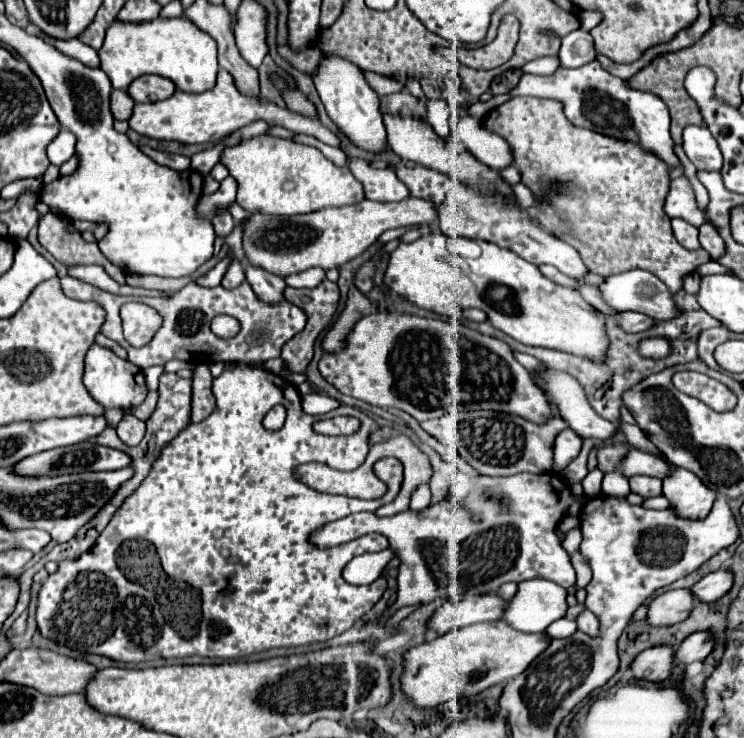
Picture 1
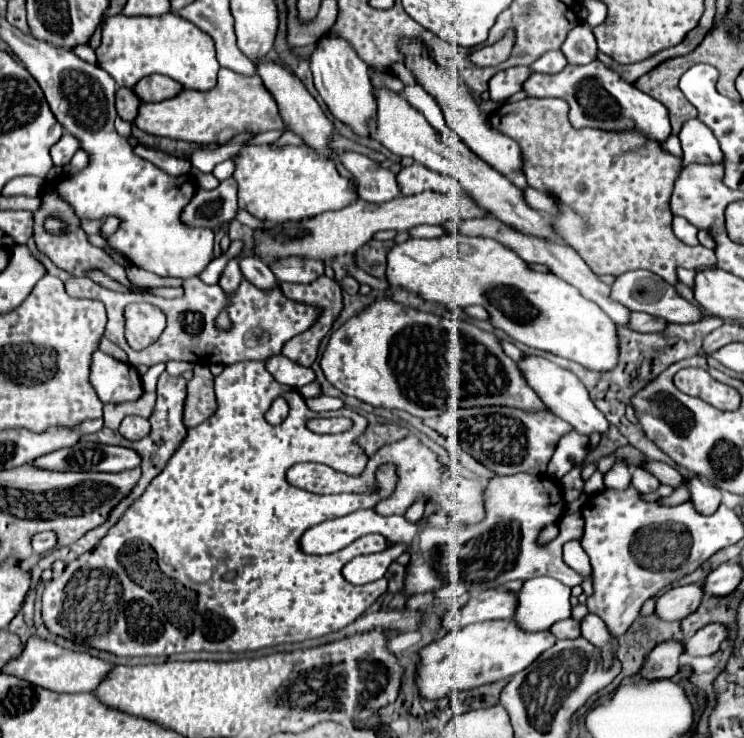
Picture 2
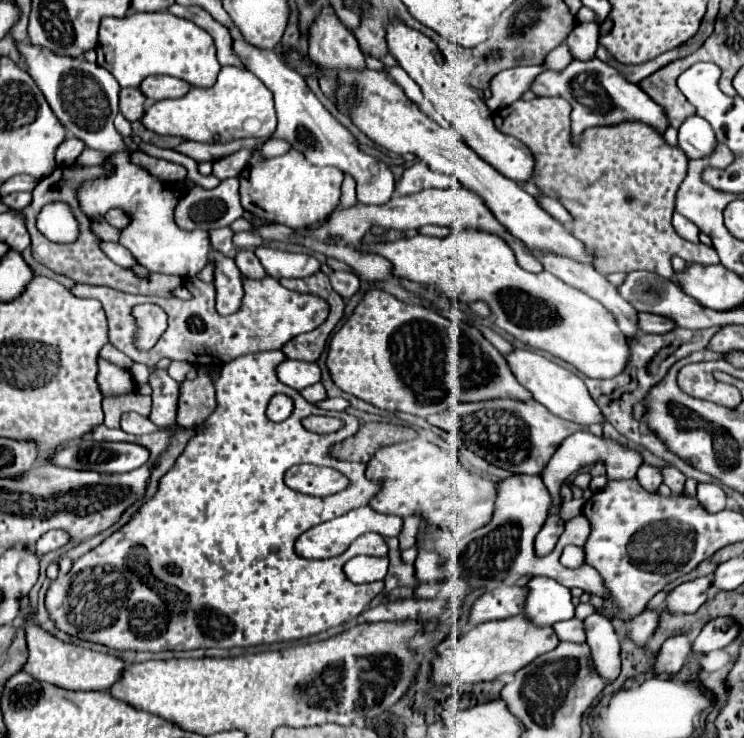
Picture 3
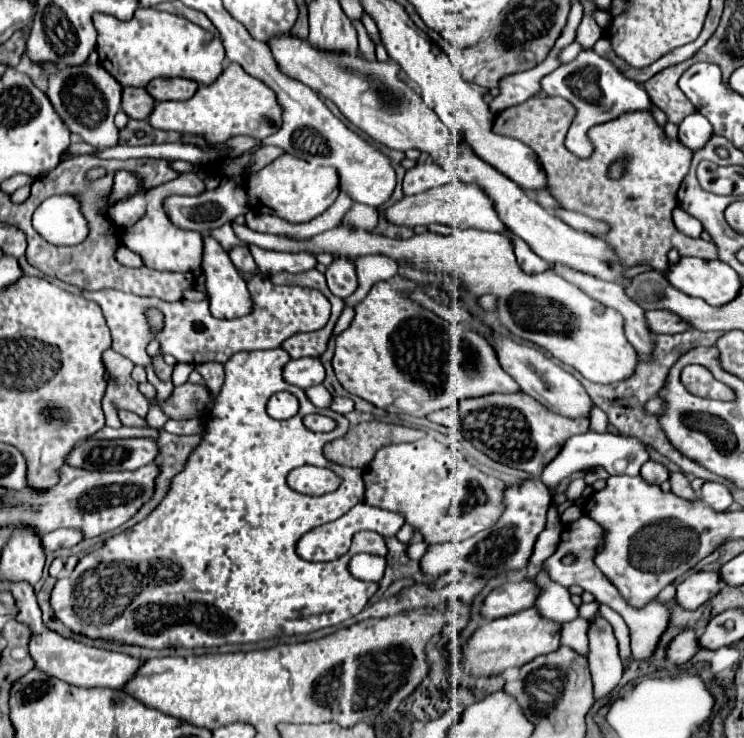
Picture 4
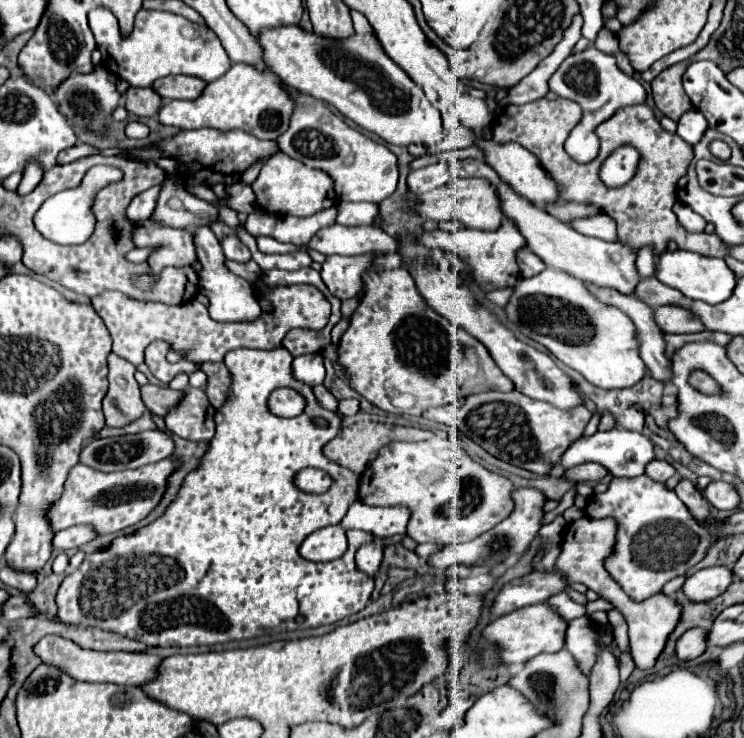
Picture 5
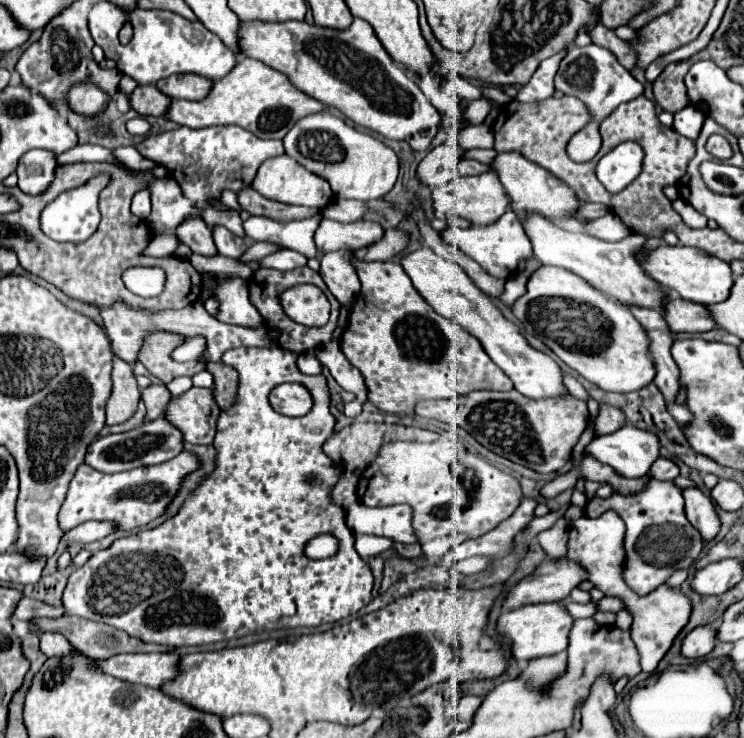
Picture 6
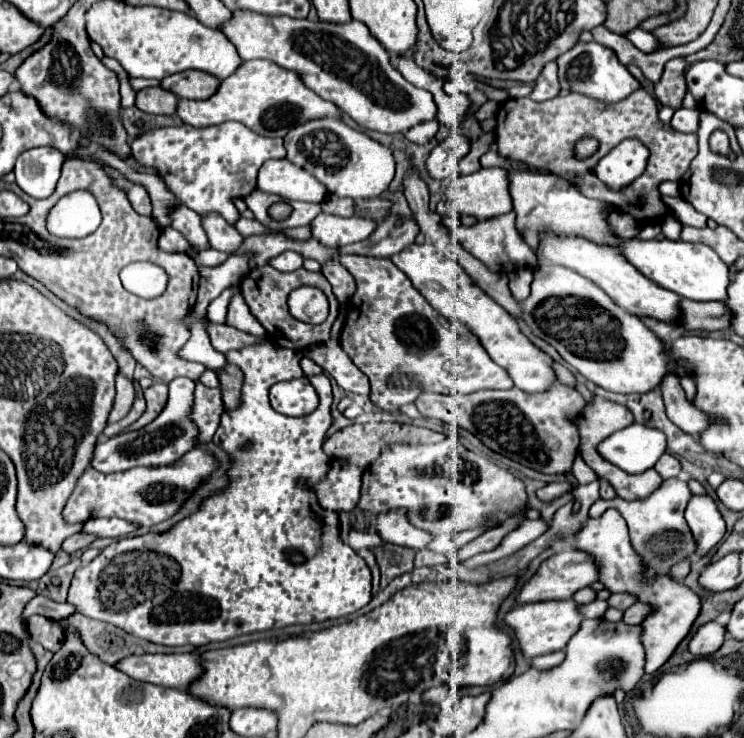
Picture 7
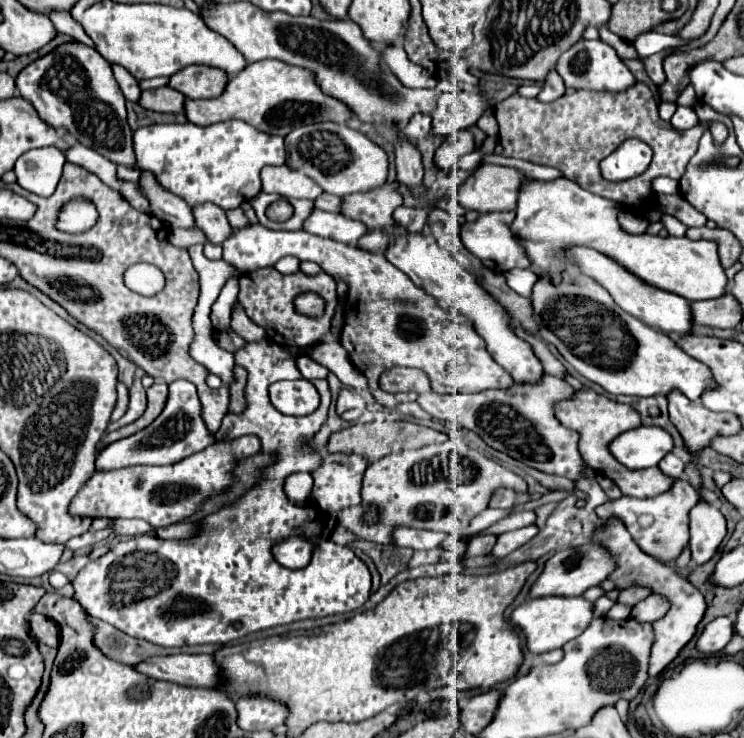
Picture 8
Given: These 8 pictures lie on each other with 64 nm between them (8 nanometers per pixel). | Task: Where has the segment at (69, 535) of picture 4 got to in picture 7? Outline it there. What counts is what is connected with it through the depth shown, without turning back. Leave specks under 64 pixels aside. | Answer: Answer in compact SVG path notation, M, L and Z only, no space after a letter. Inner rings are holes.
M100 518L100 520L88 520L84 524L84 532L98 534L100 538L106 538L106 536L118 538L118 536L132 534L136 530L140 530L140 524L132 524L132 522L126 522L120 518Z

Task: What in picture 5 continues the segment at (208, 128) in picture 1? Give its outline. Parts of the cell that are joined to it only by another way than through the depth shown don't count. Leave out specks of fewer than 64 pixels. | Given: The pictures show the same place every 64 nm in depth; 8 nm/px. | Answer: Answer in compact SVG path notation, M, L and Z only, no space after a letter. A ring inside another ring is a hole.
M232 64L232 68L216 82L210 82L200 98L196 100L170 100L160 112L158 120L168 126L176 126L182 130L198 130L198 128L218 128L232 130L240 128L248 134L254 134L260 140L276 140L290 122L294 112L294 100L282 88L280 76L274 72L260 72L250 64Z

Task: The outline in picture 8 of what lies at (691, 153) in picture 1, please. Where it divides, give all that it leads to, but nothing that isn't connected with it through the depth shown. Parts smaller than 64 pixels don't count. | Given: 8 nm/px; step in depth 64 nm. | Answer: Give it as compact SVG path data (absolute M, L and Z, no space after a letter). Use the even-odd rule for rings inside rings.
M678 106L678 110L674 112L674 116L670 118L672 126L676 130L688 130L692 126L698 124L698 116L694 112L694 108L688 108L688 106Z

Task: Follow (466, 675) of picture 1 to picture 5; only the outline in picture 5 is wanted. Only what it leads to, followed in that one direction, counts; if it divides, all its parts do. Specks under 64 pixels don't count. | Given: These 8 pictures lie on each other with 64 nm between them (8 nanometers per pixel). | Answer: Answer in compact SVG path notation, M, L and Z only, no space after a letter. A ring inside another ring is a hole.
M534 604L496 618L492 624L486 626L484 638L502 648L500 656L506 664L516 664L516 662L528 662L530 658L544 652L548 654L548 652L562 650L566 628L568 622L562 616L558 616L558 612L554 612L548 604Z

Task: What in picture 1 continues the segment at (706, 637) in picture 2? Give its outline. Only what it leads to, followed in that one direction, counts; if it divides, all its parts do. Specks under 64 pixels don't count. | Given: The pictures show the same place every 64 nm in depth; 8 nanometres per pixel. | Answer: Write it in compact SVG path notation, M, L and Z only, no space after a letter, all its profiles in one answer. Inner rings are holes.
M708 630L690 634L680 648L676 650L676 658L684 664L690 664L694 660L704 660L714 650L714 636Z

